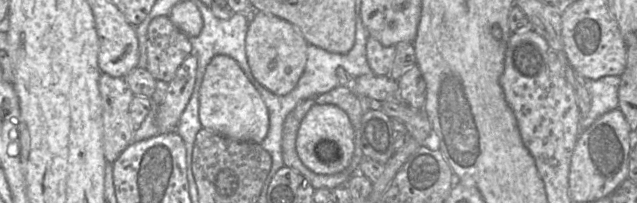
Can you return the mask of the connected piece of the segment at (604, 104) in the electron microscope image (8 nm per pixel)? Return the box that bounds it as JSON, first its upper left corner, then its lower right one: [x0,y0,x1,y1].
[581,76,620,133]

